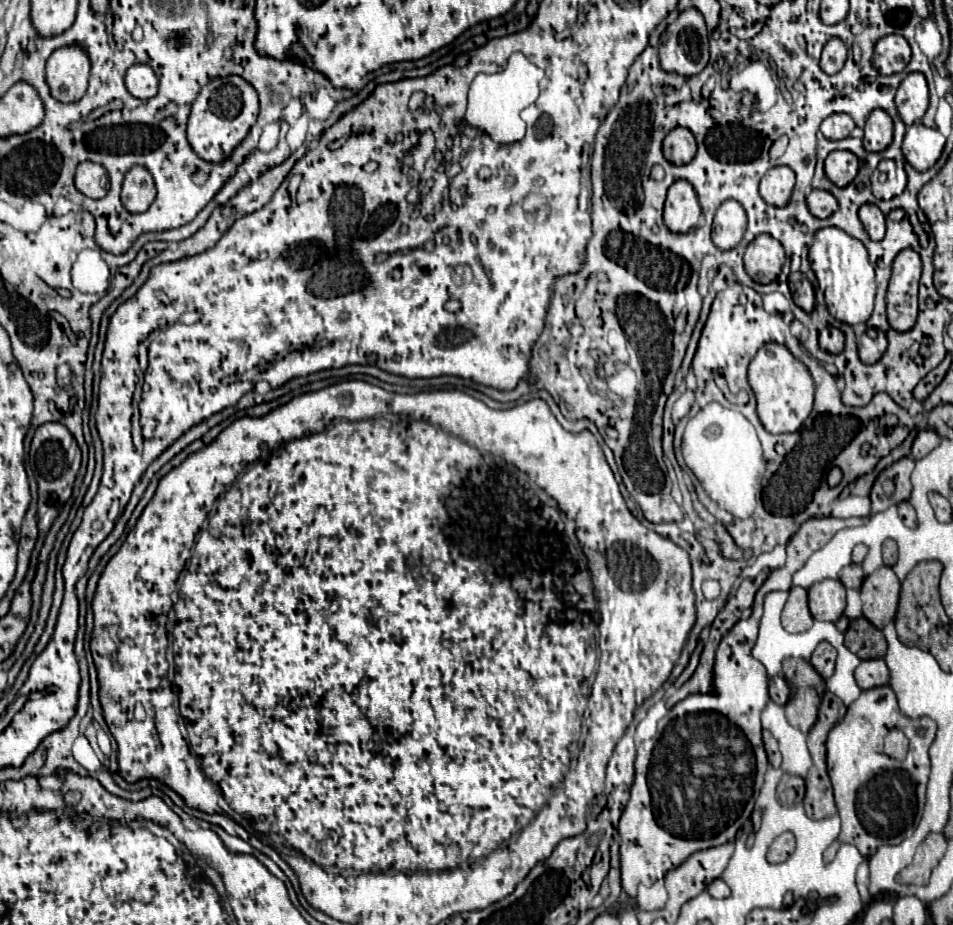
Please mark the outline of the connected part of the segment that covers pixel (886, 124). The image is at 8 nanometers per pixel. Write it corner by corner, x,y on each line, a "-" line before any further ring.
876,108
868,116
866,126
864,126
864,148
868,152
884,150
892,142
892,132
894,132
892,118
888,116
886,110

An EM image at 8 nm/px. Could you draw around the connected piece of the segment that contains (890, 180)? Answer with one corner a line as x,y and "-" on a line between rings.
880,160
872,174
872,194
882,200
900,196
906,188
906,172
896,166
894,160

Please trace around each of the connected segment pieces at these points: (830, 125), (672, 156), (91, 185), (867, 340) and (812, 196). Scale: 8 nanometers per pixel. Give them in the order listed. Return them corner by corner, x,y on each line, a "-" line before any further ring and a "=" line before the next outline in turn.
832,114
828,116
822,126
820,132
824,134
824,138
828,140
842,140
846,136
850,136
850,132
856,128
854,120
850,114
=
676,126
666,138
664,138
664,156
672,164
686,164
696,154
696,140
694,134
688,128
=
82,162
78,164
78,170
76,170
76,188
88,196
88,198
104,198
108,188
110,188
110,182
108,182
108,172
104,166
96,164
96,162
=
866,330
860,338
858,338
858,352
860,352
860,360
866,364
874,364
882,358
882,354
886,352
888,340
886,334
882,330
=
814,188
808,196
806,196
808,208
816,218
828,218
836,212
838,208
838,200
828,192
828,190
818,190

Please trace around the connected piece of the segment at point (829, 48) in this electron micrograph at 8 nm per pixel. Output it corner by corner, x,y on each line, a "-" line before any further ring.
832,38
824,50
822,50
822,58
820,58
820,68
826,72
826,74
836,74
842,70
844,62
846,62
846,56
848,56
848,48
846,44
840,40
840,38

